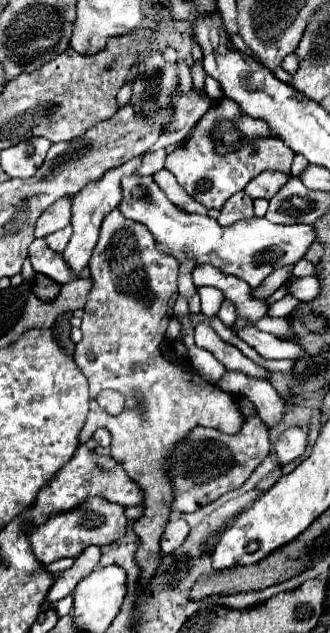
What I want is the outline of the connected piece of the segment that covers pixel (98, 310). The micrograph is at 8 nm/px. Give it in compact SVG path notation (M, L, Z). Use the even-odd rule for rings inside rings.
M113 209L101 225L101 235L89 269L93 287L83 309L83 339L77 343L73 357L89 381L91 397L97 397L103 389L115 389L125 397L125 409L119 415L109 415L107 411L101 411L97 401L91 401L91 411L79 441L87 443L99 427L109 429L113 435L111 457L123 465L125 473L143 491L143 515L133 523L133 533L139 539L135 553L141 571L139 585L147 585L163 559L159 539L175 499L169 475L169 457L175 445L199 425L235 435L241 431L245 417L237 403L231 401L231 395L205 381L197 371L165 361L159 353L177 297L179 263L175 257L157 249L155 239L145 225L127 221ZM91 351L95 353L95 361L87 359Z

